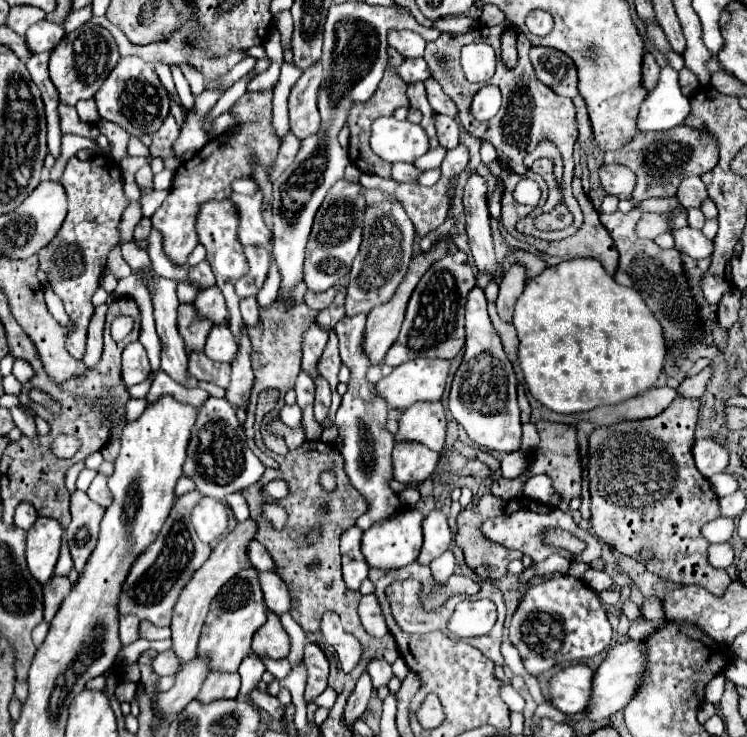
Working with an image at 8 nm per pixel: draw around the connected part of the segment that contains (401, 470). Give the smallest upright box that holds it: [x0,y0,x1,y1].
[393,444,439,482]

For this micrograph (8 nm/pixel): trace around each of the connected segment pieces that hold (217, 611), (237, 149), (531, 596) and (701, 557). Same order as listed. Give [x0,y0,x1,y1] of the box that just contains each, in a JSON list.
[[199,568,267,672],[151,90,279,264],[509,574,613,678],[589,398,731,596]]

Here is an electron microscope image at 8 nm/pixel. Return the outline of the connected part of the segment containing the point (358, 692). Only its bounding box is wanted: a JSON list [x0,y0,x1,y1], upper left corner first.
[345,672,373,720]

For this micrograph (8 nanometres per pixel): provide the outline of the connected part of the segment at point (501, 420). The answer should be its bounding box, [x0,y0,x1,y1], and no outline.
[449,288,521,452]

